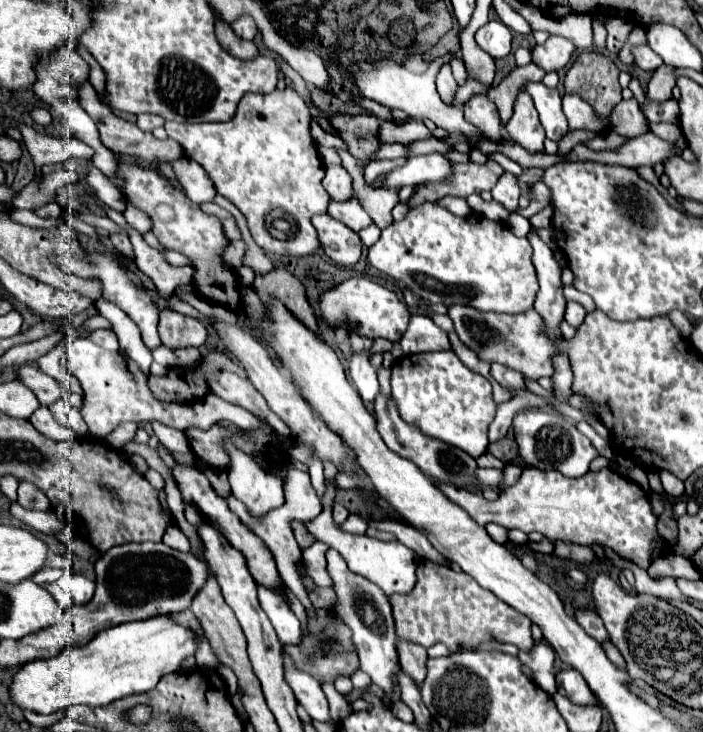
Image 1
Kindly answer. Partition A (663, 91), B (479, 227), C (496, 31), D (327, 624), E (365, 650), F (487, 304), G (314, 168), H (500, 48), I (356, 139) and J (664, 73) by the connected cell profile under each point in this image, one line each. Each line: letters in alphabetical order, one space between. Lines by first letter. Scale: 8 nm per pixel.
A J
B F
C H
D
E
G
I

